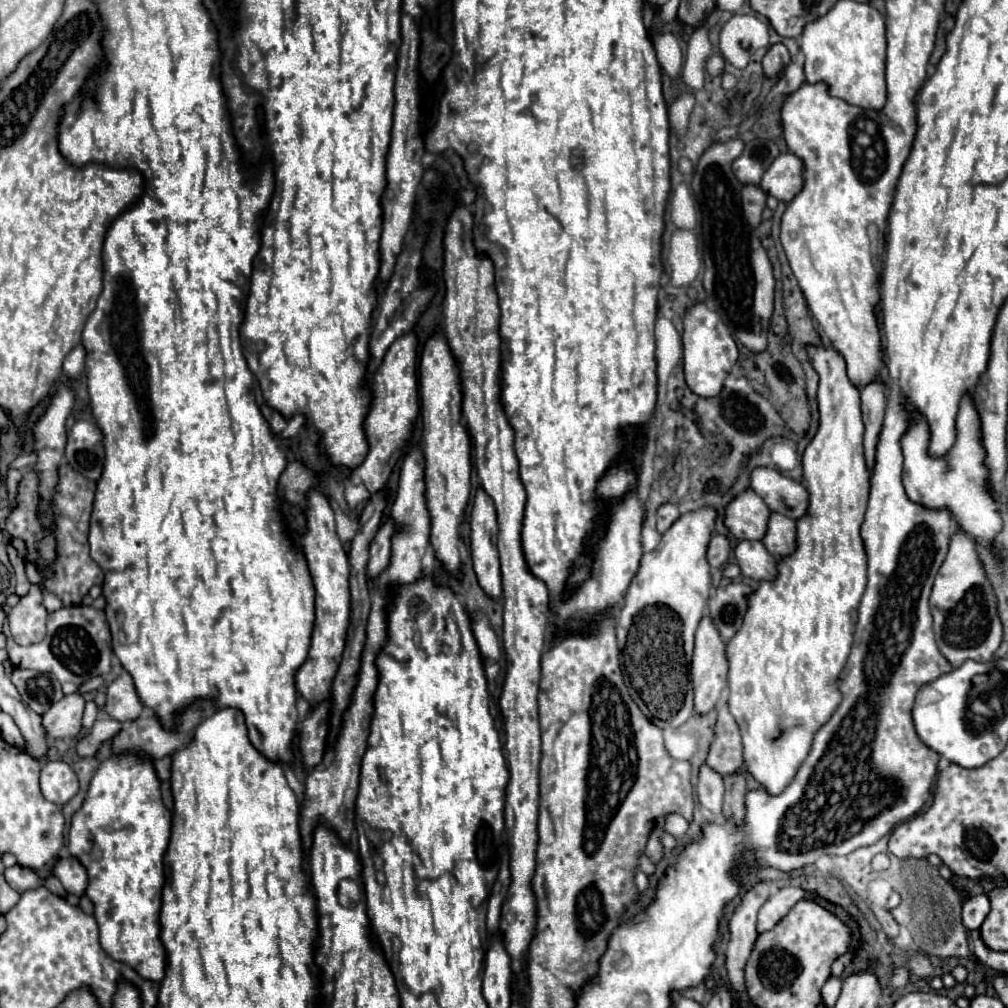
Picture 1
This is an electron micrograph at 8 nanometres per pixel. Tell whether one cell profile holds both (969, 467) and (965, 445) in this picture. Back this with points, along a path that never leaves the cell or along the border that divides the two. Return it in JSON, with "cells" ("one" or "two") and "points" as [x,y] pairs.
{"cells":"one","points":[[965,456]]}

